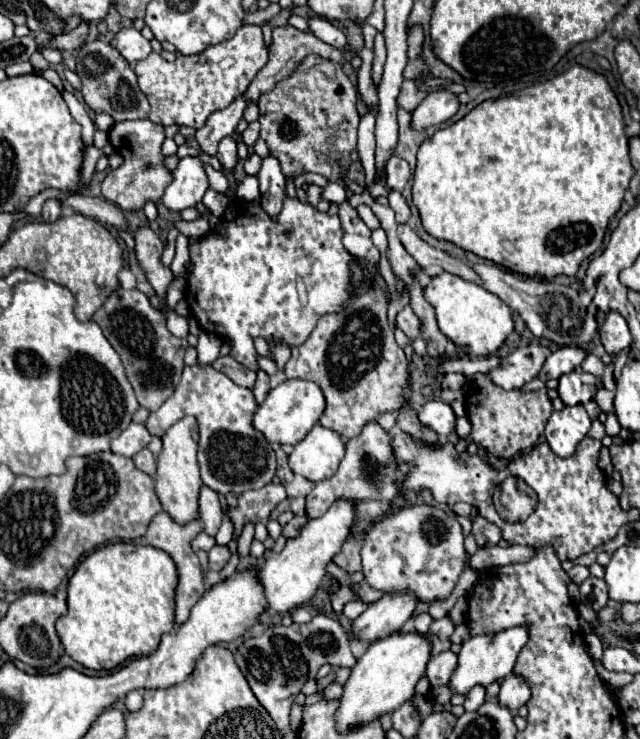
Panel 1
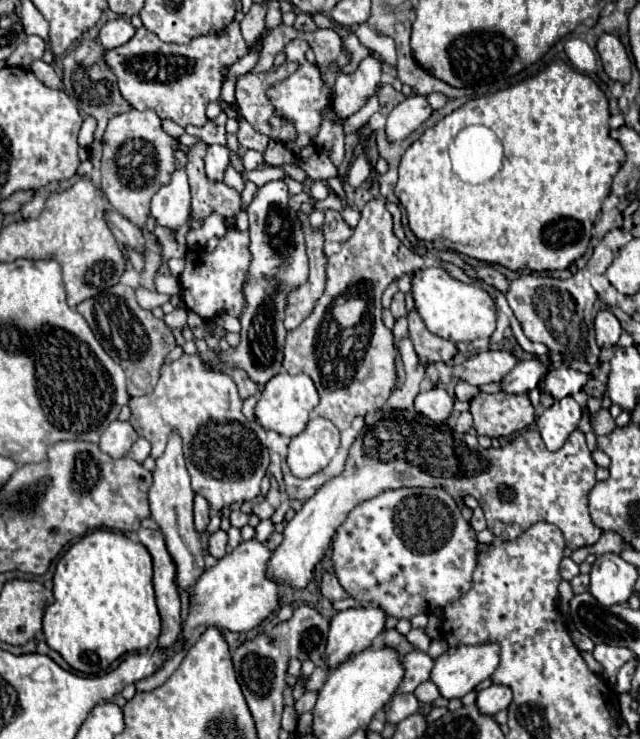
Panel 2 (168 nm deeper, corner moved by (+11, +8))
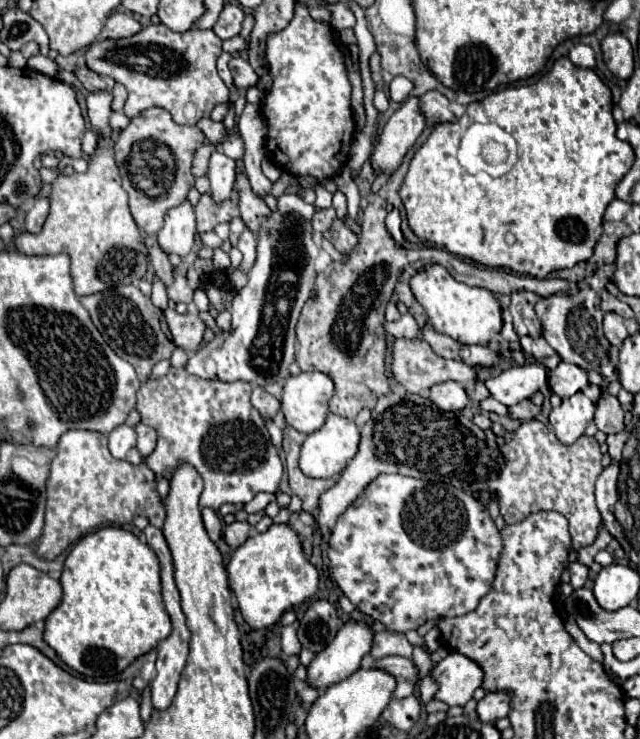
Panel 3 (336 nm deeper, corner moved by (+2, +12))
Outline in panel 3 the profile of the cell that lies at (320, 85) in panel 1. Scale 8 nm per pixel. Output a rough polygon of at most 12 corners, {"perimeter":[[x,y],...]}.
{"perimeter":[[243,58],[229,62],[239,88],[257,86],[259,76]]}

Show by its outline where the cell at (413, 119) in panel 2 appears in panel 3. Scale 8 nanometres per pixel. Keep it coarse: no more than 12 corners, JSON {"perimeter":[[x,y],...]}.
{"perimeter":[[407,98],[387,120],[371,164],[395,172],[423,132],[421,100]]}

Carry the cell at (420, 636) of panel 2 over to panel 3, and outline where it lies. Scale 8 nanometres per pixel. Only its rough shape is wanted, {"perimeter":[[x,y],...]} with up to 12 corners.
{"perimeter":[[415,646],[413,658],[419,676],[423,678],[433,662],[423,646]]}

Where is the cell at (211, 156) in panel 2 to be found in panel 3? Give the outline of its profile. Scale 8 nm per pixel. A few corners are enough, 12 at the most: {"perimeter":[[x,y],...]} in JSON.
{"perimeter":[[221,152],[209,160],[211,194],[229,198],[235,184],[235,160]]}

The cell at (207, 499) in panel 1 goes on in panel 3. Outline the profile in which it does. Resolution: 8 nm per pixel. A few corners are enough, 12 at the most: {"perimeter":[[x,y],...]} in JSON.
{"perimeter":[[203,508],[203,524],[213,542],[221,538],[219,514]]}

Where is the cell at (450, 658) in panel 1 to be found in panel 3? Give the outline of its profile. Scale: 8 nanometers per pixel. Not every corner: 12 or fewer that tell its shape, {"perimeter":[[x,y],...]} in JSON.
{"perimeter":[[387,656],[377,668],[397,678],[395,698],[415,694],[419,668],[411,658]]}

